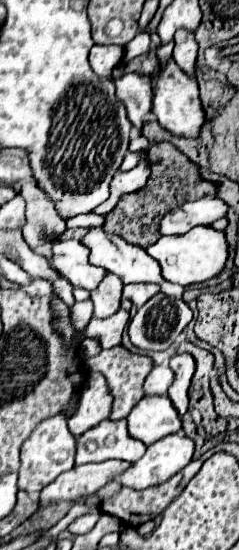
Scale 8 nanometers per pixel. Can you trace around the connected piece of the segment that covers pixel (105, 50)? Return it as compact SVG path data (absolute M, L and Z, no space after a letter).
M94 45L90 49L90 67L98 77L112 77L112 71L124 57L120 45Z

